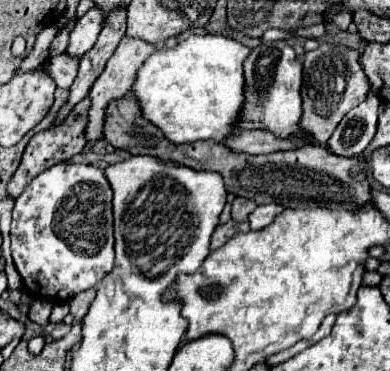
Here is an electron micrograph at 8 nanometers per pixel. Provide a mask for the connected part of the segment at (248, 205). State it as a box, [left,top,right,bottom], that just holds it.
[232,198,258,222]

